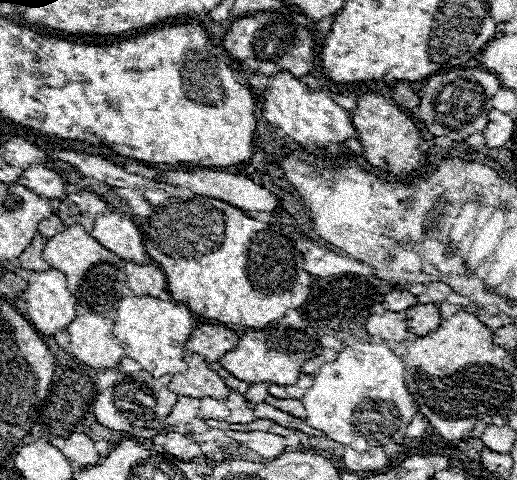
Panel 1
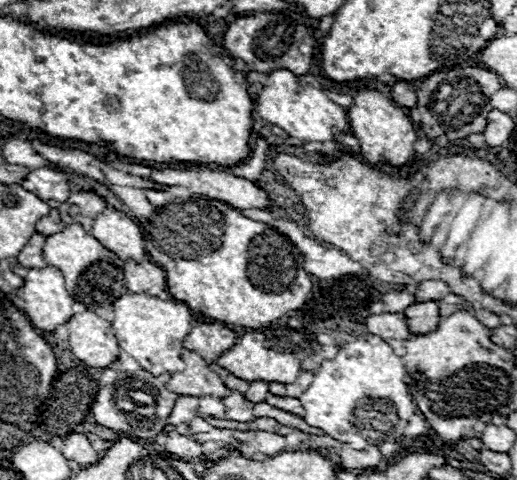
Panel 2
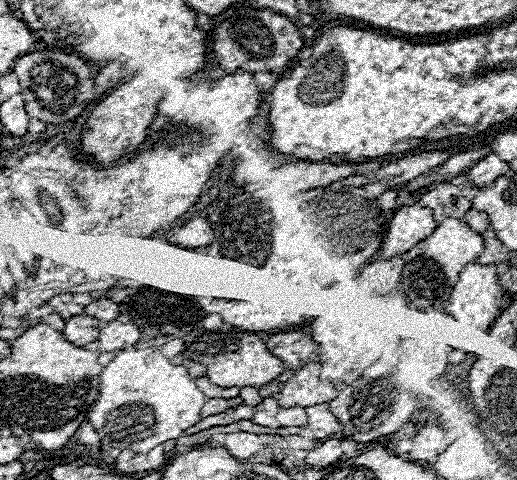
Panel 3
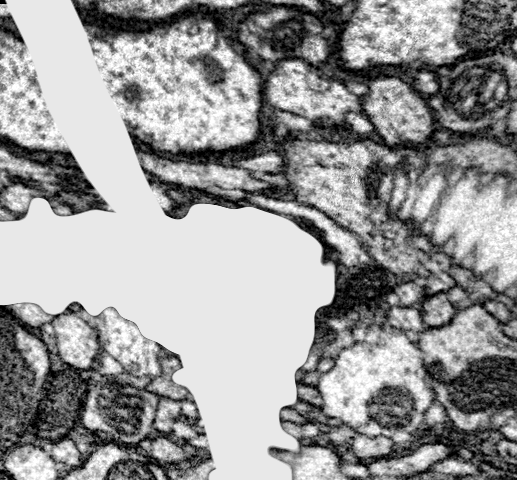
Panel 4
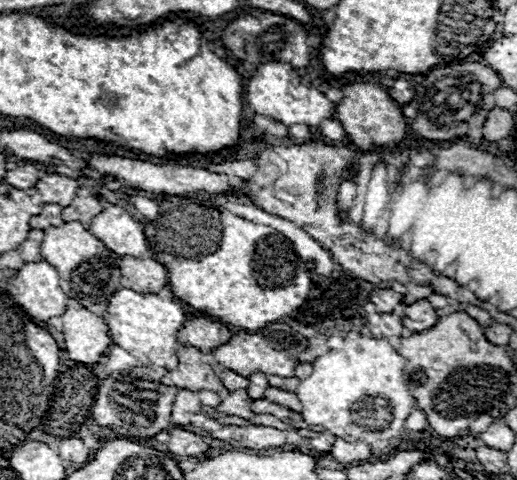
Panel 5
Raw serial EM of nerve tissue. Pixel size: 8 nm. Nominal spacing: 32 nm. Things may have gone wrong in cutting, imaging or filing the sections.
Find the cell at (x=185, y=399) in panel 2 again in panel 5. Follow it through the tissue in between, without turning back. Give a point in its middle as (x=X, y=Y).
(x=187, y=404)

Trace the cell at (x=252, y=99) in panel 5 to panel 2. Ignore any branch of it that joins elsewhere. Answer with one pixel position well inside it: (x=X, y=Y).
(x=305, y=113)

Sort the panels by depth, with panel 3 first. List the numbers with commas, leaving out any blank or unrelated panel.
3, 1, 2, 4, 5

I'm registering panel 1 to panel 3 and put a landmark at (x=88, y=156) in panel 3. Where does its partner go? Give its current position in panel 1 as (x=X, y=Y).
(x=425, y=174)

